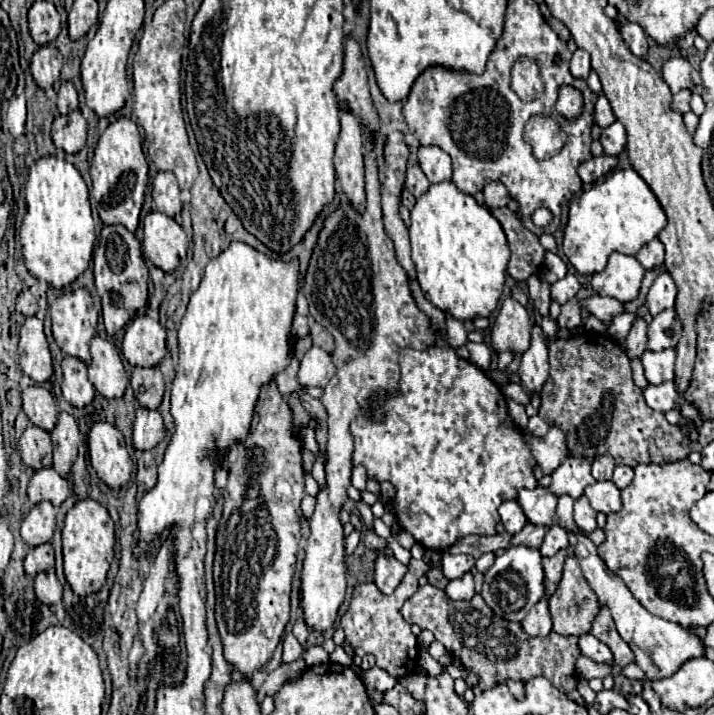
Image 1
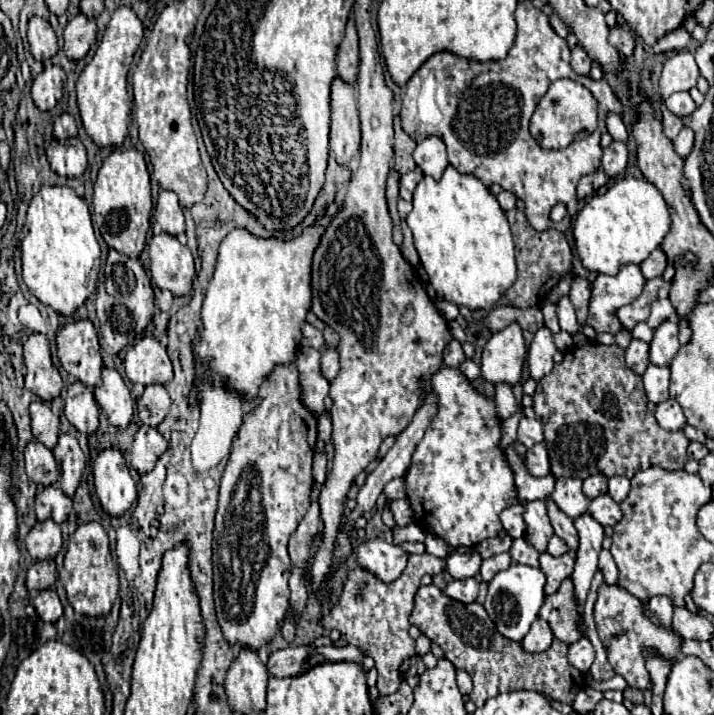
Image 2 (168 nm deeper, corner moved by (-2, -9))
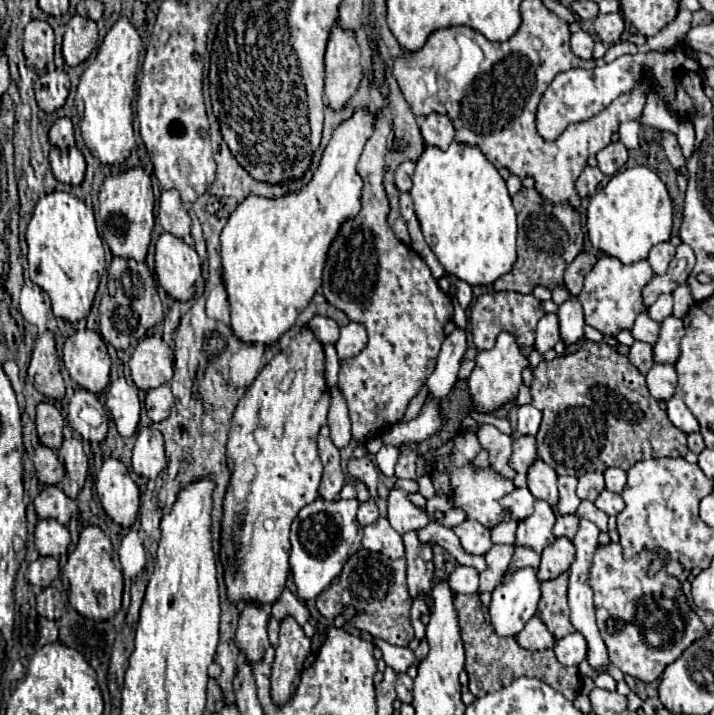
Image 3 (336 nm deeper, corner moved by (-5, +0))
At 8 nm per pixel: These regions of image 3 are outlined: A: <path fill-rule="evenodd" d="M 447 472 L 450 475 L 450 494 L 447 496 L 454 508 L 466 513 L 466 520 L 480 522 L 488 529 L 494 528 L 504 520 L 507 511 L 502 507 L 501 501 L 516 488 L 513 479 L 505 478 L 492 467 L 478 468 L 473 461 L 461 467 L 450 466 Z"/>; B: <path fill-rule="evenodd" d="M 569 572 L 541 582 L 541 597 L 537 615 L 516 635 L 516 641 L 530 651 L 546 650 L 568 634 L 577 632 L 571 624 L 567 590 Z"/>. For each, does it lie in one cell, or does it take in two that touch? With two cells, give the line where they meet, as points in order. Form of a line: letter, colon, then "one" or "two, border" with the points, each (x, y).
A: one
B: two, border (537, 614), (546, 627), (557, 640)

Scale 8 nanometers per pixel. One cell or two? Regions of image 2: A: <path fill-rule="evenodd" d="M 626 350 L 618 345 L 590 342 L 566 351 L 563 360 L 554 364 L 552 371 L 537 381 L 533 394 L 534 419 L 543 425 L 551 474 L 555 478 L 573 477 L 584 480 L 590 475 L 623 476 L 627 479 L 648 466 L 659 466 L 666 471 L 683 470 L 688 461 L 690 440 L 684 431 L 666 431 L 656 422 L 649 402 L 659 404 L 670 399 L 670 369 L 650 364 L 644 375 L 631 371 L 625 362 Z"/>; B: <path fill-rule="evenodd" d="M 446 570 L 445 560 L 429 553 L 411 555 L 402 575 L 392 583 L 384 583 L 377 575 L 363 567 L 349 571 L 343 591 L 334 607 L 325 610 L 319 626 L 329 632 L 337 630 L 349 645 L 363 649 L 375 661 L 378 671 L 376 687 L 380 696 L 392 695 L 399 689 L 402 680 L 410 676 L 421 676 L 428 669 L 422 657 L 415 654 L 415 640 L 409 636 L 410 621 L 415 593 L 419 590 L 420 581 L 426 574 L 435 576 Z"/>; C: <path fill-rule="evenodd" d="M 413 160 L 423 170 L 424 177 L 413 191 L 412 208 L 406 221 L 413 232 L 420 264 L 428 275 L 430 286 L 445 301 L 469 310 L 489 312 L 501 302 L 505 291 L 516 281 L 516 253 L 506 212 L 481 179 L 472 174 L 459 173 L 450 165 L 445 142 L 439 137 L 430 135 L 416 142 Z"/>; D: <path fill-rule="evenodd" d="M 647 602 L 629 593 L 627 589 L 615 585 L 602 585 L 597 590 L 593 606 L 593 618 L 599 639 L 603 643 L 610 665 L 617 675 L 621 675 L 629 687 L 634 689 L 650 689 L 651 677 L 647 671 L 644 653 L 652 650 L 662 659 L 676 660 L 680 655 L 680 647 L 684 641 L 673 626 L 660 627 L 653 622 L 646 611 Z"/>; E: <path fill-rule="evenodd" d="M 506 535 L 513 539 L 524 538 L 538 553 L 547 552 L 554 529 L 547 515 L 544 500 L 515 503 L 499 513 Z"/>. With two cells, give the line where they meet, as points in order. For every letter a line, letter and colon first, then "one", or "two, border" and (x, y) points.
A: two, border (642, 376), (643, 389), (650, 401)
B: two, border (415, 655), (407, 658), (398, 667), (402, 679)
C: two, border (449, 164), (437, 179), (429, 174), (424, 175)
D: one
E: two, border (525, 504), (523, 510), (525, 523), (524, 537)

